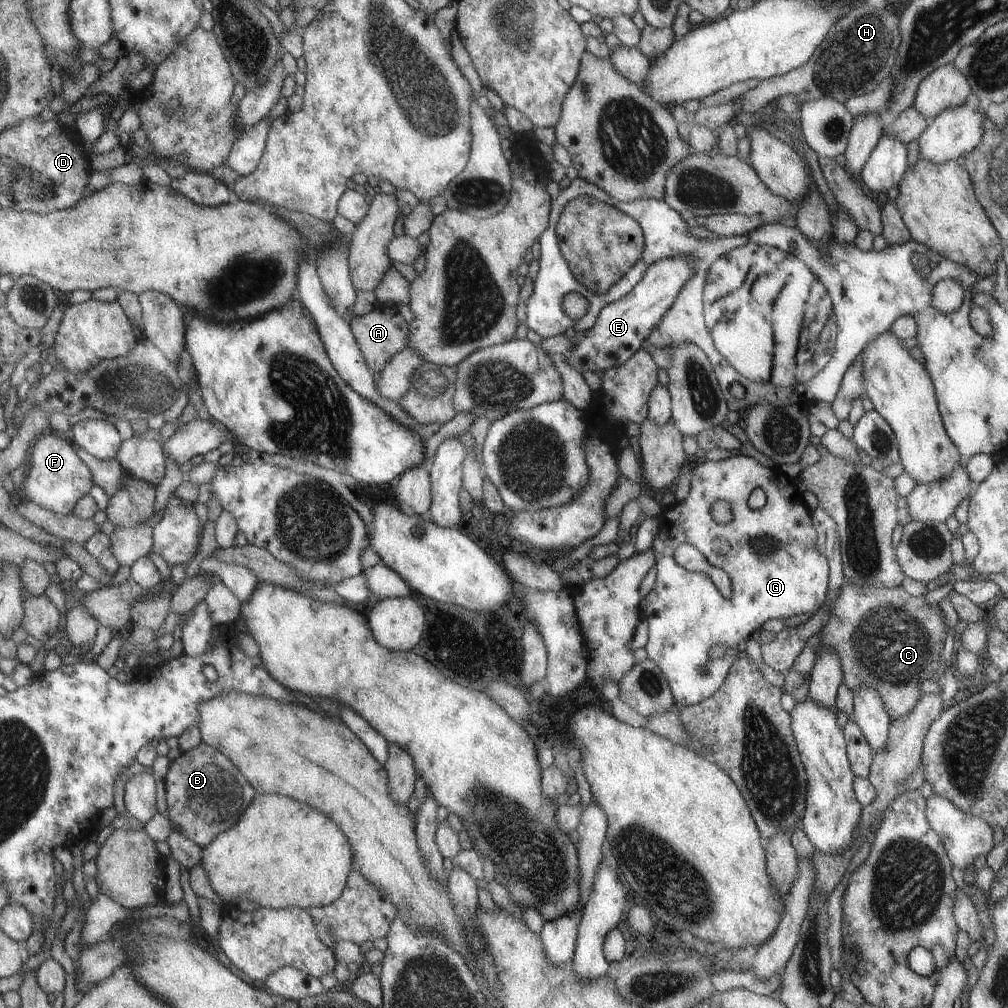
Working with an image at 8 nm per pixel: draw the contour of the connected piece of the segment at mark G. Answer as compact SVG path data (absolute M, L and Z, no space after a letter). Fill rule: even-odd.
M732 453L729 458L720 461L705 461L698 466L691 468L691 477L690 477L690 486L689 494L682 501L676 501L673 505L662 508L662 512L659 514L659 529L658 533L654 536L650 549L652 553L656 556L656 578L653 584L653 587L646 595L646 619L648 622L648 639L644 646L644 650L647 654L647 659L652 660L658 667L659 670L665 675L667 684L669 685L670 691L672 692L672 697L676 707L681 710L689 705L699 703L700 700L706 699L708 696L711 696L716 690L717 687L720 687L724 680L728 676L728 668L732 666L732 662L735 658L735 650L731 652L731 646L739 640L745 640L753 630L757 630L765 620L770 618L778 618L779 620L785 620L789 616L795 616L795 614L811 614L815 610L819 610L820 606L824 603L826 599L826 594L828 590L828 559L824 557L819 551L816 550L816 529L814 526L811 526L812 518L809 518L807 514L806 504L803 504L803 499L801 497L801 504L799 504L799 492L795 488L795 480L790 479L785 473L781 472L779 467L765 467L757 463L754 459L740 455L737 453ZM759 487L766 494L766 501L763 506L759 509L749 509L747 507L747 496L753 488ZM714 500L724 500L729 504L730 511L732 512L731 520L725 524L716 523L710 515L710 506ZM715 540L723 540L727 542L729 549L727 552L723 553L717 549ZM687 543L691 546L694 546L703 556L706 558L706 561L712 566L717 567L718 569L723 570L727 574L729 582L731 584L731 590L727 593L722 593L714 584L714 582L702 572L689 572L684 568L681 568L673 558L674 550L681 544ZM723 645L725 647L725 654L719 660L709 660L709 655L707 651L711 646Z

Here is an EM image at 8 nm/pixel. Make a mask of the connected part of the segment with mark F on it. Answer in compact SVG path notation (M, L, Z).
M48 431L36 441L32 452L32 466L19 494L23 500L35 504L56 514L68 515L75 512L80 502L93 488L92 468L79 456L65 435Z

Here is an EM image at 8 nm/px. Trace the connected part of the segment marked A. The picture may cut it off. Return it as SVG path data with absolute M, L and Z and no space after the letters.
M375 305L367 314L351 317L349 326L364 356L368 370L375 376L381 372L381 369L396 352L403 351L407 346L407 324L396 308L383 307L383 310L379 310L379 306Z

